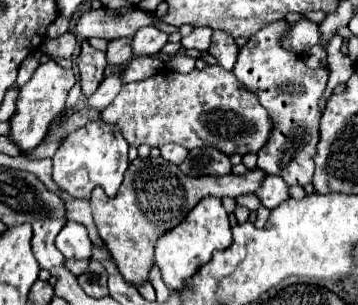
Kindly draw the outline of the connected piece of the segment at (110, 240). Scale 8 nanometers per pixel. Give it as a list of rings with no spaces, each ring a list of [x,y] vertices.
[[[161,156],[157,160],[159,160],[157,164],[153,164],[151,158],[147,162],[141,160],[131,162],[115,198],[107,198],[104,190],[96,187],[89,200],[99,236],[105,242],[105,246],[111,250],[111,256],[119,272],[131,284],[139,284],[139,280],[149,278],[149,270],[155,262],[153,244],[157,236],[167,228],[173,228],[173,224],[179,224],[201,198],[205,196],[237,198],[241,194],[253,194],[261,186],[261,180],[265,178],[265,174],[259,168],[249,170],[243,176],[227,174],[227,176],[193,178],[183,174],[177,164],[171,164]]]

